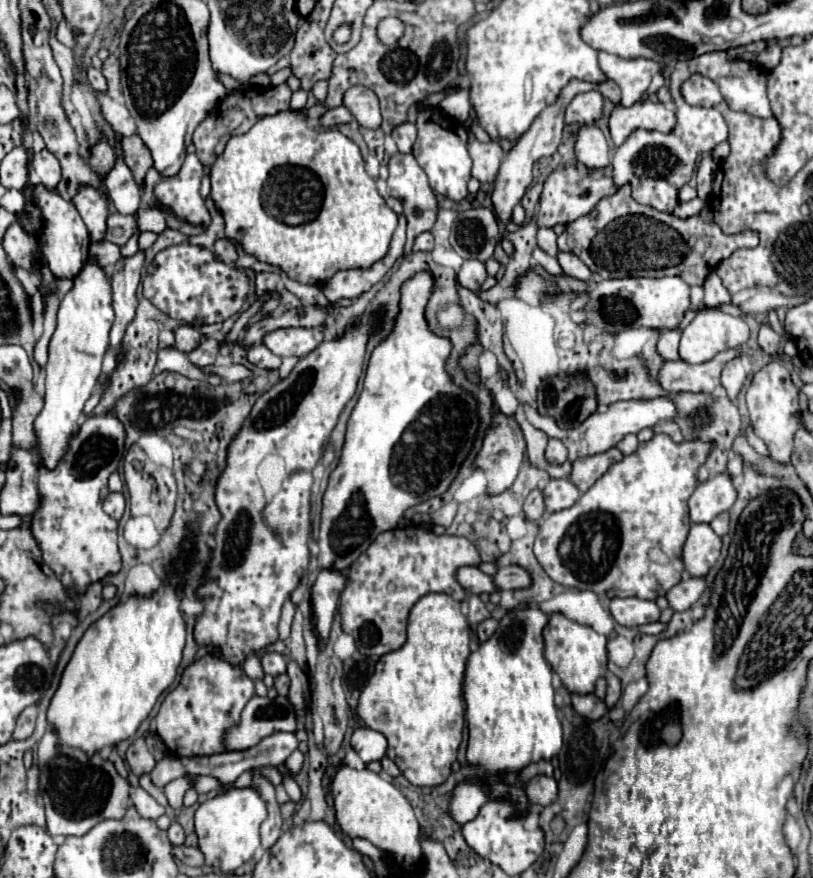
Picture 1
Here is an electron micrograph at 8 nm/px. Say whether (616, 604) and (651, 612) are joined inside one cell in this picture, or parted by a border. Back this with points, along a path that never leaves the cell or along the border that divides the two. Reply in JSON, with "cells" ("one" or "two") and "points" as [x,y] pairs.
{"cells":"one","points":[[638,604]]}

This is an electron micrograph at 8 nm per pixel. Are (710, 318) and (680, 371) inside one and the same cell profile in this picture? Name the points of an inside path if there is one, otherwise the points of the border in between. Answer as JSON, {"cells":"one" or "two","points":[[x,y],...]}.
{"cells":"two","points":[[681,359],[690,364],[701,364],[702,362],[712,360],[716,354],[724,350],[740,349]]}

